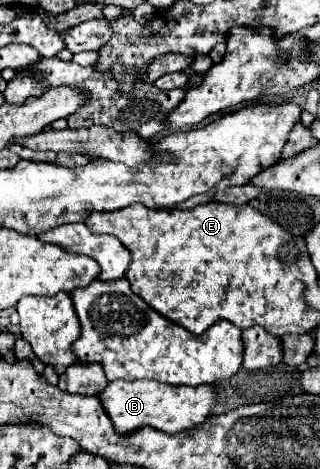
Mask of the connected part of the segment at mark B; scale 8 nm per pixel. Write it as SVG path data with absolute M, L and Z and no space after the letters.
M112 381L106 385L104 391L96 395L112 419L112 425L118 435L128 437L140 427L152 427L164 433L178 433L184 429L192 429L204 419L208 419L216 391L214 387L168 387L166 383L152 383L152 381Z

